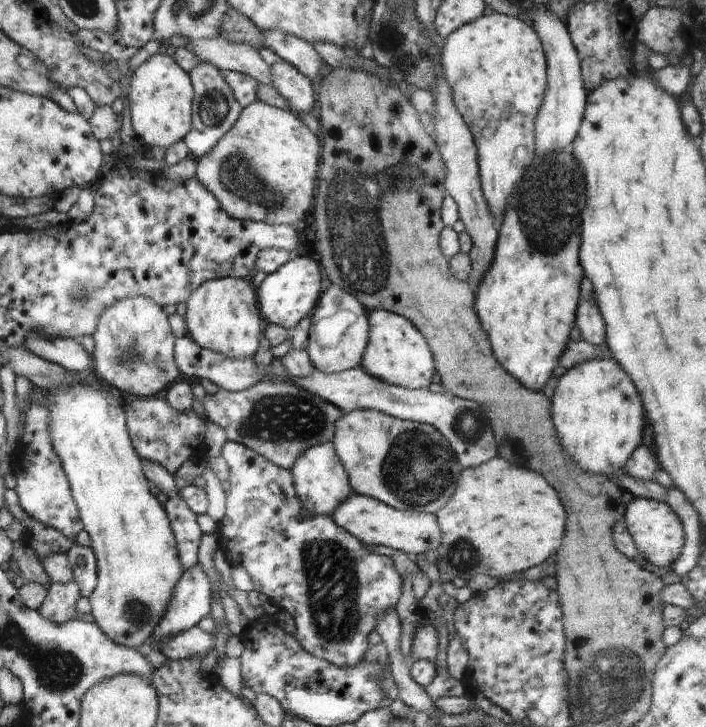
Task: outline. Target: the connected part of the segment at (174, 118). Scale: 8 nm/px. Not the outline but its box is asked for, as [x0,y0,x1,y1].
[127,53,194,148]

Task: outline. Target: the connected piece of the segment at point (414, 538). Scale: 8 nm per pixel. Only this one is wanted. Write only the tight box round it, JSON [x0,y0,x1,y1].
[331,492,442,558]

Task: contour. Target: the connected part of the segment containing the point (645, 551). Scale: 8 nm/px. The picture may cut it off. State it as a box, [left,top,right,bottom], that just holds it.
[623,497,685,566]

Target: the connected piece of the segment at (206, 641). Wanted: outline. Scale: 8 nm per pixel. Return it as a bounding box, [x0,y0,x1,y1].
[160,625,214,660]

